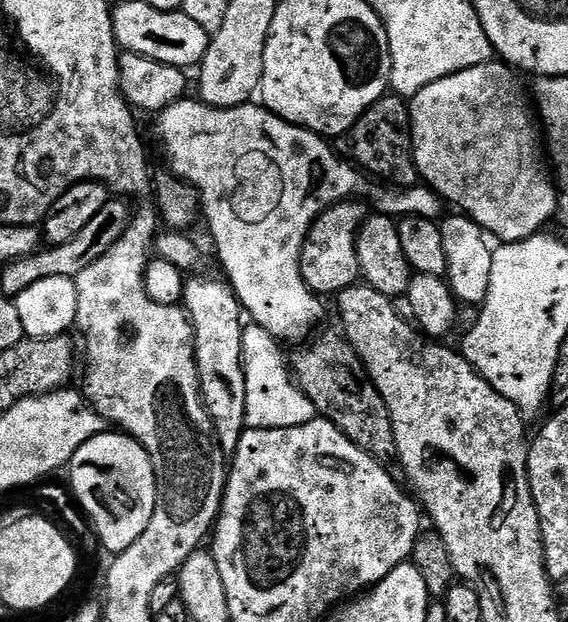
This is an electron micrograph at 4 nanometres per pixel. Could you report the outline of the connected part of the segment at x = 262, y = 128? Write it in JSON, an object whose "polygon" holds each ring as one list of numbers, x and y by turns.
{"polygon":[[185,97,179,99,177,103,171,103,164,111,155,116,156,119,156,139,160,142,160,147,168,151,168,163,171,174,178,179,195,187,200,193,200,202,202,204,202,215,206,220,208,218,208,227,212,230,212,239,216,242,216,255,220,258,220,263,224,266,222,272,223,278,236,295,236,300,240,302,241,308,248,311,251,322,257,323,266,333,270,333,281,344,296,343,300,345,305,342,317,330,316,326,320,323,320,318,324,315,324,307,321,296,315,291,311,291,306,285,302,273,300,272,300,251,304,248,304,239,308,236,308,231,312,227,312,222,322,214,327,207,332,207,336,203,343,203,351,200,352,195,360,187,361,172,347,158,338,156,332,152,332,147,327,138,322,135,316,135,312,131,307,131,305,127,299,127,293,123,287,123,282,117,278,117,267,107,263,105,245,105,242,107,221,107,213,109,204,106,203,103,195,98]]}

